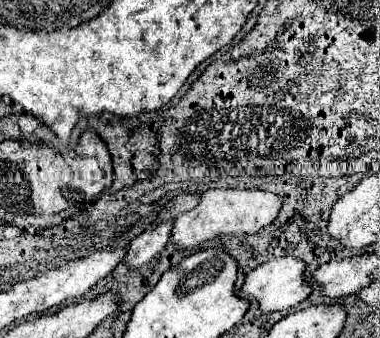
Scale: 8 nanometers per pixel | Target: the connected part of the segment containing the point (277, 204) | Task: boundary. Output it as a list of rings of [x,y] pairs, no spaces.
[[[210,189],[202,193],[202,201],[192,211],[186,211],[176,217],[170,243],[176,249],[196,249],[204,245],[206,241],[212,241],[222,235],[240,237],[240,235],[252,235],[258,233],[262,227],[270,225],[282,207],[282,199],[270,191],[260,189]]]

